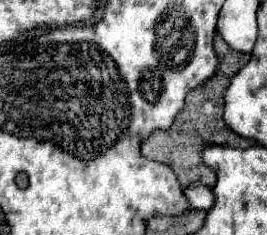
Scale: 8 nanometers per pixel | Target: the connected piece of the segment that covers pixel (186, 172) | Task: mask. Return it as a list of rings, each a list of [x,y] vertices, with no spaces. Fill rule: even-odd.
[[[215,35],[215,55],[219,59],[215,75],[209,77],[203,85],[195,87],[187,95],[185,107],[177,113],[173,125],[165,131],[161,131],[161,129],[153,131],[141,143],[143,157],[169,165],[173,169],[173,173],[177,175],[181,187],[189,187],[195,181],[201,181],[203,185],[209,185],[209,187],[215,185],[213,171],[209,167],[205,167],[201,161],[201,149],[205,145],[217,143],[217,145],[229,145],[229,147],[249,147],[249,139],[233,133],[223,121],[223,93],[225,93],[231,77],[241,69],[241,65],[245,65],[245,61],[249,61],[249,55],[231,49],[219,35]]]

